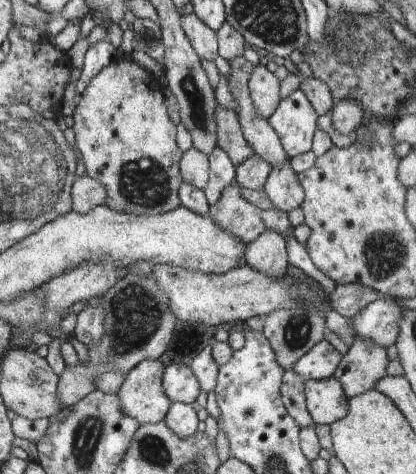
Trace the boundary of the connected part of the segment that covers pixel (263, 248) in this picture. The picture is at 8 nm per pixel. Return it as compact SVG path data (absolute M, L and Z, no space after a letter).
M272 229L260 233L247 244L245 259L250 266L266 273L268 277L282 277L288 272L286 241L278 231Z

